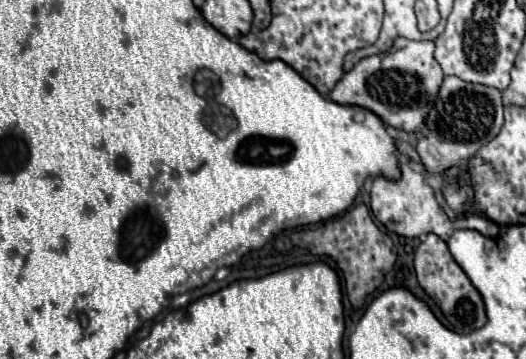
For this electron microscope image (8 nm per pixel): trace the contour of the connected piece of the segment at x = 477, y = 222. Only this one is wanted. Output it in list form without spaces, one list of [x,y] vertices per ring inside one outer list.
[[[479,216],[462,219],[461,225],[464,226],[464,229],[477,230],[490,238],[497,238],[500,234],[499,226],[496,223]]]

